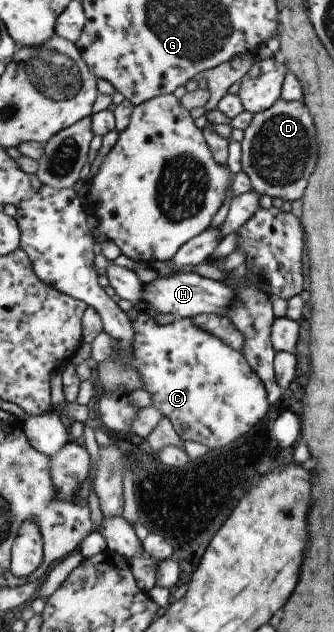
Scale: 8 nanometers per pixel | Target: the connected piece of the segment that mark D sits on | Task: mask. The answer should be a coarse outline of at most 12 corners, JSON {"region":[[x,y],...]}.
{"region":[[301,101],[252,115],[239,164],[257,195],[301,199],[316,131]]}

